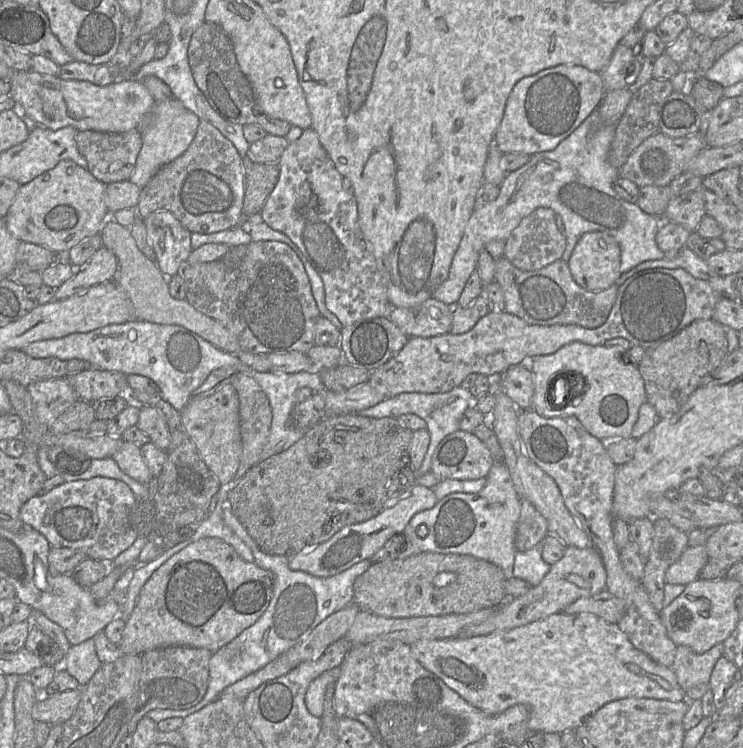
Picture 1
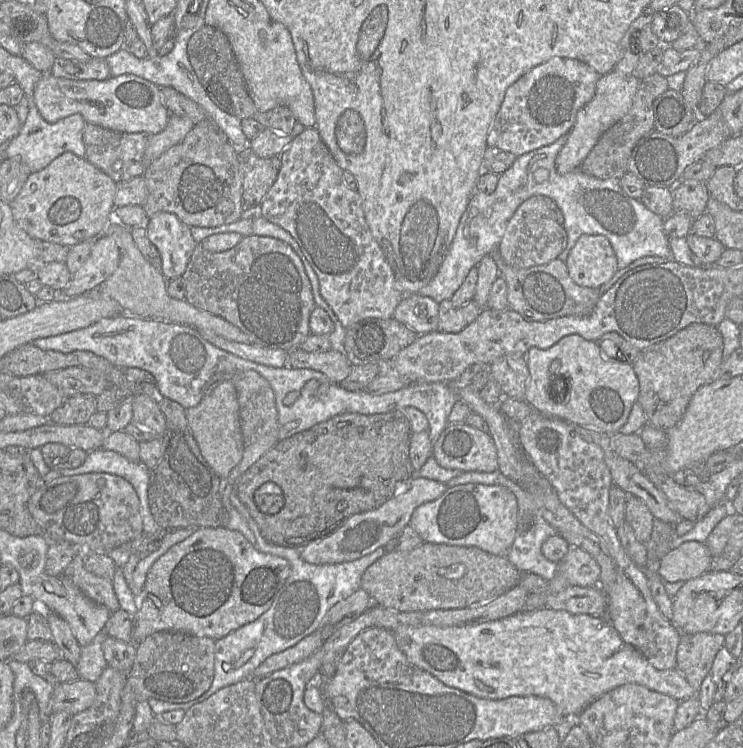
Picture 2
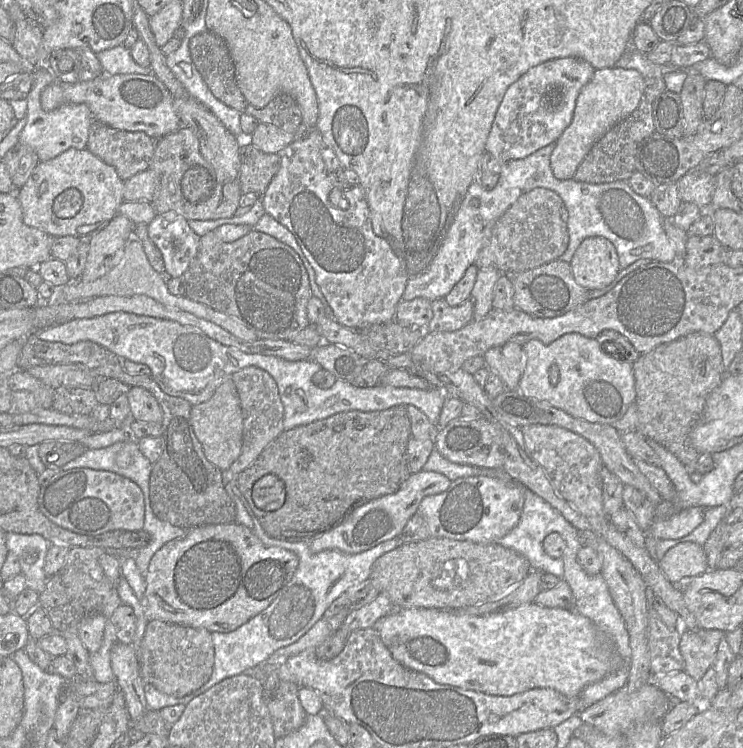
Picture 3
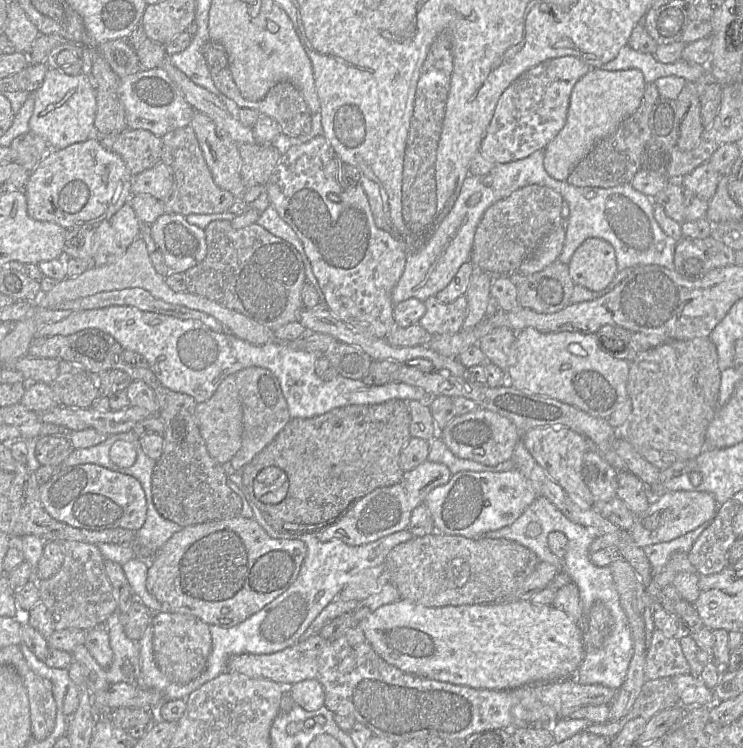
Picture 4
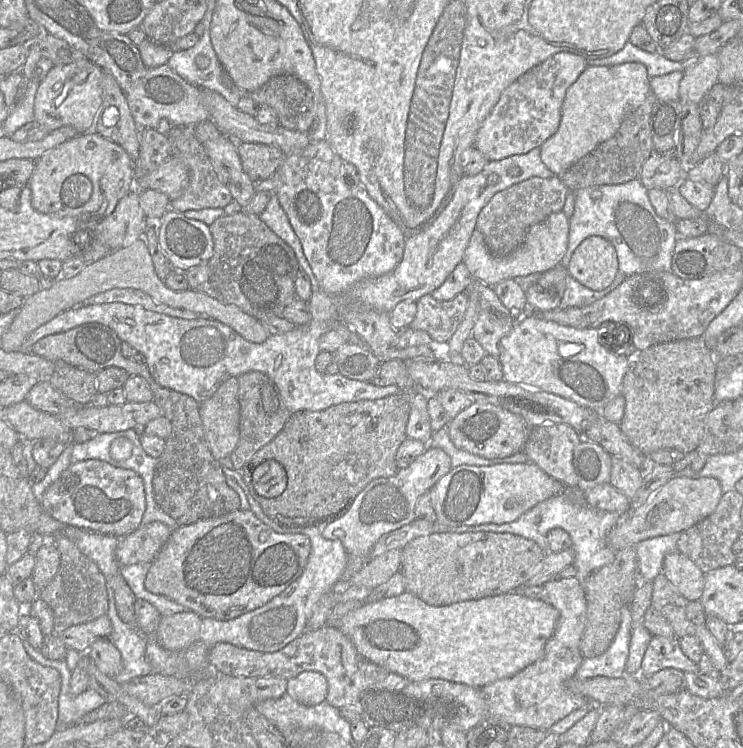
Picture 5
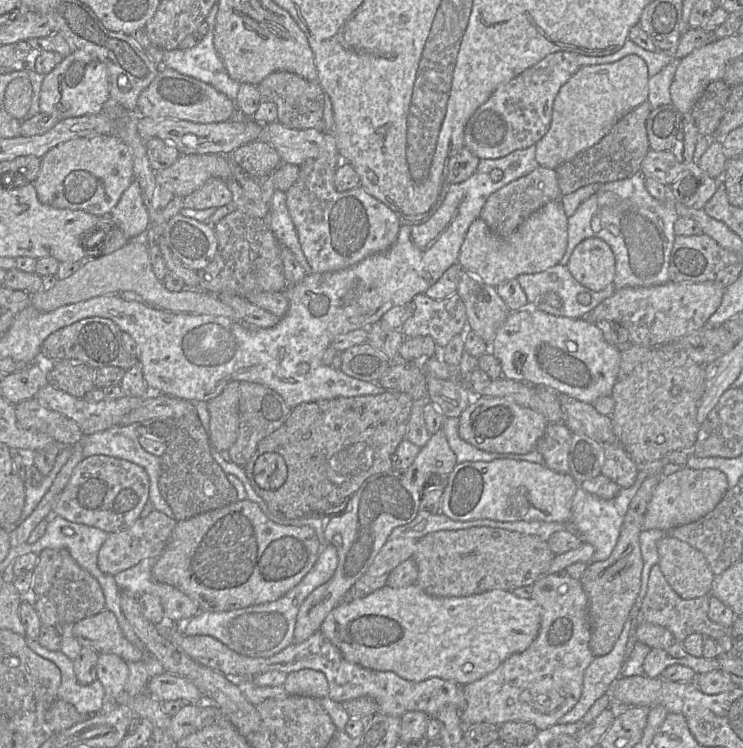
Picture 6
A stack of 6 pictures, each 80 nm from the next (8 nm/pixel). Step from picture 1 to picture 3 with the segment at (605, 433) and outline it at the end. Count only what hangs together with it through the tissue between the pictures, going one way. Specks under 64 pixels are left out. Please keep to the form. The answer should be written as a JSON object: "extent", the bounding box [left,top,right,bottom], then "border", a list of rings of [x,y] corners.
{"extent":[518,334,635,425],"border":[[[565,334],[545,345],[537,339],[523,346],[523,374],[518,390],[525,396],[546,401],[573,417],[592,423],[614,425],[635,401],[632,363],[606,354],[596,338]]]}

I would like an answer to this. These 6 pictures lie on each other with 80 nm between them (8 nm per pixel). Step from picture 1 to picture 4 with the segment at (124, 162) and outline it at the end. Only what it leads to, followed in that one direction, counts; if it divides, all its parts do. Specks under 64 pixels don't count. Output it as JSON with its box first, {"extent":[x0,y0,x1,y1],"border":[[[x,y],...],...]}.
{"extent":[98,128,163,176],"border":[[[126,128],[119,133],[112,133],[98,137],[105,148],[118,154],[124,160],[133,176],[161,162],[163,149],[162,139],[149,130]]]}

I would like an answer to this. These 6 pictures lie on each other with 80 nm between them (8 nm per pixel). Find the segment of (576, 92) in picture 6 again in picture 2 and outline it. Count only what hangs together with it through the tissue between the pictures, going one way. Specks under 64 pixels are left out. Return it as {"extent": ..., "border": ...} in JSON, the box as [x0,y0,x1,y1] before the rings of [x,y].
{"extent":[555,71,640,174],"border":[[[616,71],[600,75],[593,99],[578,112],[575,124],[555,159],[555,167],[559,174],[579,169],[600,137],[628,113],[640,81],[634,75],[624,75]]]}

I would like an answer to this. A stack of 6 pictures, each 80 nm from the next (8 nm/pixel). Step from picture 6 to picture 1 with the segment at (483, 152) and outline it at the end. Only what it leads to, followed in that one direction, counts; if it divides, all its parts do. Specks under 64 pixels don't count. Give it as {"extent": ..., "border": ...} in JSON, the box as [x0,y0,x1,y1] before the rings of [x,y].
{"extent":[494,64,604,155],"border":[[[560,64],[524,77],[507,99],[494,144],[503,154],[533,155],[553,150],[597,108],[604,93],[599,72],[580,65]]]}

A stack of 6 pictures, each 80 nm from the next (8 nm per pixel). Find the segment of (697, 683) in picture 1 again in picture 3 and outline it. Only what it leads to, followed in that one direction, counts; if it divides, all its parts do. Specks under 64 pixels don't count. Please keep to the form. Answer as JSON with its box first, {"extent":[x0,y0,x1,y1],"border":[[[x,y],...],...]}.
{"extent":[679,629,725,681],"border":[[[682,629],[679,648],[685,661],[684,671],[694,680],[700,681],[706,671],[713,667],[719,643],[725,637],[725,634],[717,629],[698,629],[693,631]]]}

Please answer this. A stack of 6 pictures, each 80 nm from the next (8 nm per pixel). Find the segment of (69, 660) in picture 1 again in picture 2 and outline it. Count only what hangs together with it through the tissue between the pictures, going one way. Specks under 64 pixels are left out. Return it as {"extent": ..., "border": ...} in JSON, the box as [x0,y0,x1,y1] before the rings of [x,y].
{"extent":[75,631,109,683],"border":[[[105,631],[100,632],[90,644],[81,648],[80,659],[75,666],[80,679],[95,683],[107,667],[102,644],[109,637]]]}

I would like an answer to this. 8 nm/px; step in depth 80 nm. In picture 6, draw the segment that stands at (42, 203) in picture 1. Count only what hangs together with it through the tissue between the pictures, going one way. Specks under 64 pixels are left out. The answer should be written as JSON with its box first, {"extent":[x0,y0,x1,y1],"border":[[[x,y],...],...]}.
{"extent":[33,134,133,217],"border":[[[98,134],[71,139],[50,149],[41,158],[40,171],[33,184],[43,204],[58,209],[83,210],[102,217],[109,215],[133,179],[133,160],[128,146],[116,135]]]}

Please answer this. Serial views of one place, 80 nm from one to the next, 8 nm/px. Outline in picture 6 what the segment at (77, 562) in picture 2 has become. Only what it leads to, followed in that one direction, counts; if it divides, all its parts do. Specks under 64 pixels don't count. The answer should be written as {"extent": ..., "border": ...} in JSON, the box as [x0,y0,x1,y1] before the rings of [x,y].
{"extent":[46,550,104,626],"border":[[[61,550],[61,566],[46,595],[54,602],[59,626],[76,624],[104,609],[103,590],[89,572],[81,568],[67,550]]]}

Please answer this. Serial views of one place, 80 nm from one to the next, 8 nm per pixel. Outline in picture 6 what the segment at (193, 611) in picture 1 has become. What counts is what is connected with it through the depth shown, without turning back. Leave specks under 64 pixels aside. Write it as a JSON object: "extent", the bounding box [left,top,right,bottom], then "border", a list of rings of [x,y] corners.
{"extent":[152,498,322,612],"border":[[[247,498],[245,500],[237,500],[236,502],[222,508],[201,513],[186,520],[178,521],[164,551],[157,558],[156,563],[152,568],[152,577],[157,582],[171,585],[180,592],[186,594],[198,605],[199,611],[223,612],[236,610],[271,602],[285,595],[313,568],[318,559],[321,548],[322,543],[313,528],[309,526],[294,526],[276,523],[264,514],[257,503]]]}

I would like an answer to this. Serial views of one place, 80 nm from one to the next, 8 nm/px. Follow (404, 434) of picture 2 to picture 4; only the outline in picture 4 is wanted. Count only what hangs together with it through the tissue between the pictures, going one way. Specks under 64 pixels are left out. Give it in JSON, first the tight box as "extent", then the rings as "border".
{"extent":[240,399,411,533],"border":[[[391,399],[379,404],[371,405],[348,405],[335,408],[325,414],[312,418],[292,418],[276,438],[258,453],[246,466],[240,471],[243,482],[243,493],[249,502],[261,511],[265,521],[279,530],[294,531],[295,533],[317,533],[324,528],[336,524],[345,514],[343,511],[346,506],[353,502],[355,505],[362,497],[374,491],[377,488],[388,487],[398,484],[404,475],[401,468],[401,453],[408,444],[411,436],[411,412],[408,401],[402,399]]]}

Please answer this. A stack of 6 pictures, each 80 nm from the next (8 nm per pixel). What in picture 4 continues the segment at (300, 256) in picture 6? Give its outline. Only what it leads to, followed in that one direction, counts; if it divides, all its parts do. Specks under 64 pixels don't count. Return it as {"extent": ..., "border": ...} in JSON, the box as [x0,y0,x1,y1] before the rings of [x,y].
{"extent":[256,205,327,308],"border":[[[269,205],[269,207],[260,215],[259,219],[256,221],[257,224],[264,227],[266,230],[268,230],[273,235],[280,237],[284,239],[285,241],[292,244],[296,250],[300,253],[300,256],[302,258],[304,267],[305,267],[305,274],[306,278],[309,283],[311,283],[319,297],[319,305],[323,308],[327,308],[326,299],[324,297],[323,291],[319,285],[319,282],[317,278],[315,277],[311,263],[305,253],[304,246],[295,233],[295,231],[292,229],[290,225],[288,225],[278,214],[276,209]]]}

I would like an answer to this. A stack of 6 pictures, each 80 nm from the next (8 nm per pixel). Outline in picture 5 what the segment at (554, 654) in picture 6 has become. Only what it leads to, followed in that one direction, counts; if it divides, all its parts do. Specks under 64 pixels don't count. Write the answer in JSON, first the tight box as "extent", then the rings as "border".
{"extent":[481,577,592,731],"border":[[[576,577],[554,578],[543,586],[542,600],[559,611],[554,632],[545,644],[542,656],[515,675],[494,681],[481,692],[488,705],[489,719],[505,726],[529,726],[544,731],[573,711],[592,705],[587,698],[571,692],[566,683],[575,677],[584,660],[581,640],[587,626],[587,599]]]}

